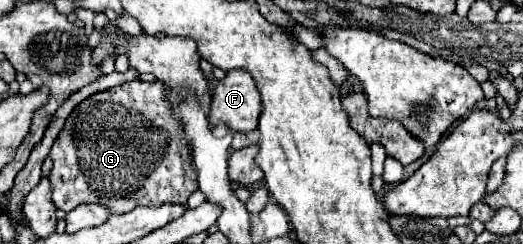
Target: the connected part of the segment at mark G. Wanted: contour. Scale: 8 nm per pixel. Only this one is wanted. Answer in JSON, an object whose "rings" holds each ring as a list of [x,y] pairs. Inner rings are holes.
{"rings":[[[135,79],[131,83],[95,93],[71,111],[51,149],[51,183],[53,203],[57,209],[67,213],[81,203],[97,203],[107,207],[107,211],[113,215],[133,211],[135,207],[157,207],[169,201],[187,203],[189,195],[197,191],[197,173],[193,169],[193,157],[183,133],[183,125],[173,117],[173,107],[169,107],[169,91],[171,89],[161,81],[143,83]]]}

